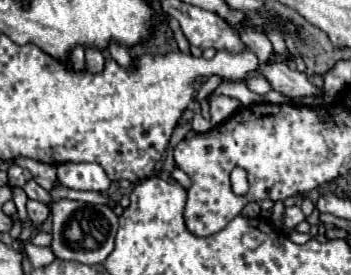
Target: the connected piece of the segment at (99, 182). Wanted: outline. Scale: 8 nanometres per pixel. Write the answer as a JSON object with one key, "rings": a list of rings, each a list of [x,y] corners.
{"rings":[[[59,164],[57,180],[73,190],[105,192],[111,186],[109,176],[99,164]]]}

